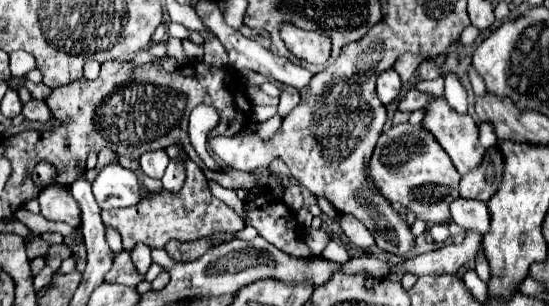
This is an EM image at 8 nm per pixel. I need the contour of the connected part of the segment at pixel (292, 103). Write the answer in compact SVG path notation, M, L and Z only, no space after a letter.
M276 84L280 88L280 104L278 104L278 116L288 116L300 102L300 94L298 90L294 90L292 86L286 86L286 84Z

